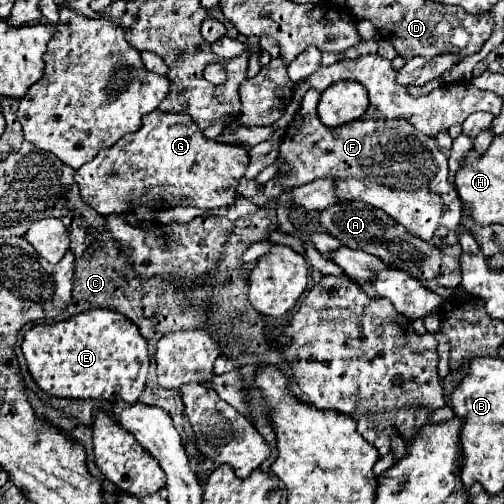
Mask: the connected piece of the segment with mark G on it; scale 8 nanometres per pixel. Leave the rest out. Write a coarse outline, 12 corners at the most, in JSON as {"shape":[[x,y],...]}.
{"shape":[[155,109],[77,169],[103,215],[235,201],[245,147]]}

